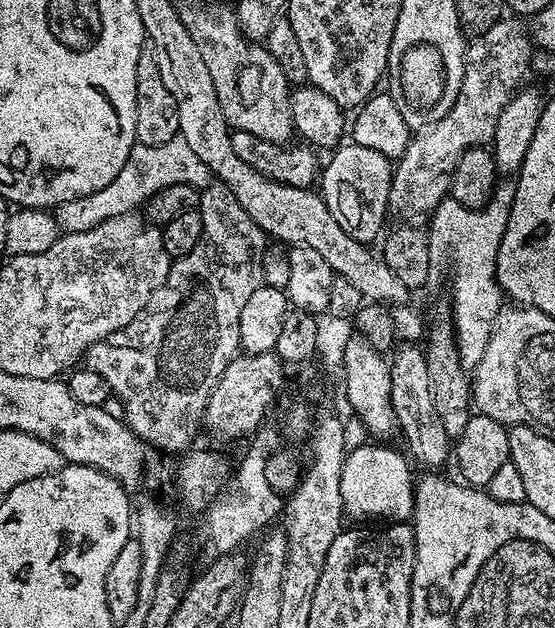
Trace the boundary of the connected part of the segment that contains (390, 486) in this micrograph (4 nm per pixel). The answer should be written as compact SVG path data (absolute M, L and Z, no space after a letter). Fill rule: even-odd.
M367 441L347 454L340 473L340 497L343 512L354 521L406 521L413 516L415 480L410 479L411 464L401 450L390 446L394 445Z

